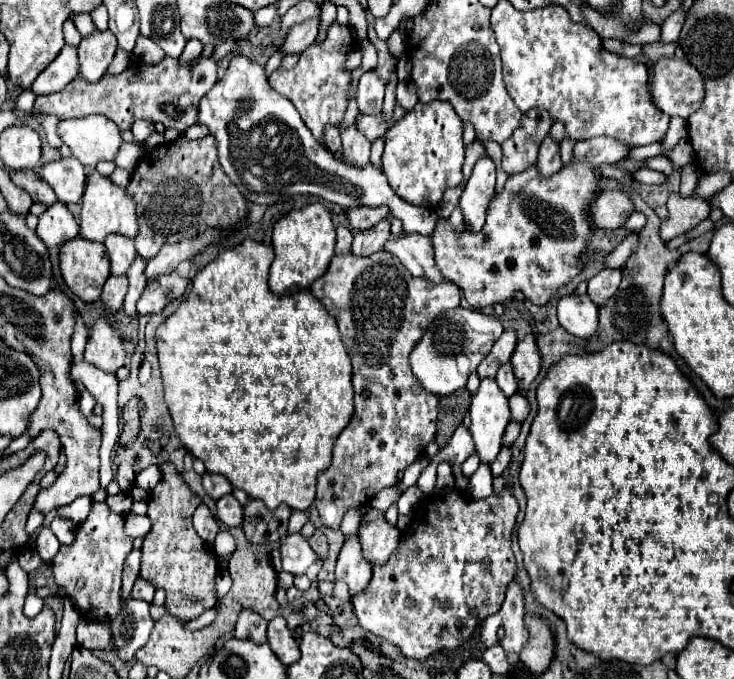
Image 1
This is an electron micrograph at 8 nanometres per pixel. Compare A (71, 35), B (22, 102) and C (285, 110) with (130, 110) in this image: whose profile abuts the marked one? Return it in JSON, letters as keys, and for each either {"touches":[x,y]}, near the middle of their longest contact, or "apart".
{"A":"apart","B":{"touches":[33,104]},"C":{"touches":[199,101]}}

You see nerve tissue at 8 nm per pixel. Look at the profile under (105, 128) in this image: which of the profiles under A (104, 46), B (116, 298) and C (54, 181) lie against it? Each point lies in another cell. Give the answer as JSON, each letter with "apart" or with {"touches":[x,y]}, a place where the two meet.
{"A":"apart","B":"apart","C":{"touches":[80,162]}}

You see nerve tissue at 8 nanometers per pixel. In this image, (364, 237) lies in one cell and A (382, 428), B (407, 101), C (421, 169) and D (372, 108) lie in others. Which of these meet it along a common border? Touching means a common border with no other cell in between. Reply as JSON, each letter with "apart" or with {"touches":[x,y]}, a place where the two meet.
{"A":{"touches":[366,256]},"B":"apart","C":"apart","D":"apart"}

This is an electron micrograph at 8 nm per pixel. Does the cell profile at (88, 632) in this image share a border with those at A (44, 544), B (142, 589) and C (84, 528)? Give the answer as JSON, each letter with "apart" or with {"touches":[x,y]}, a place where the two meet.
{"A":"apart","B":"apart","C":{"touches":[94,619]}}

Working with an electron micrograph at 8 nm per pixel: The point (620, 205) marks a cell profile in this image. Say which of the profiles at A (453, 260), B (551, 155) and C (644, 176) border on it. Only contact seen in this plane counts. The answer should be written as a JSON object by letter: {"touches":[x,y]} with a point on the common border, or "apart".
{"A":{"touches":[588,209]},"B":"apart","C":"apart"}

